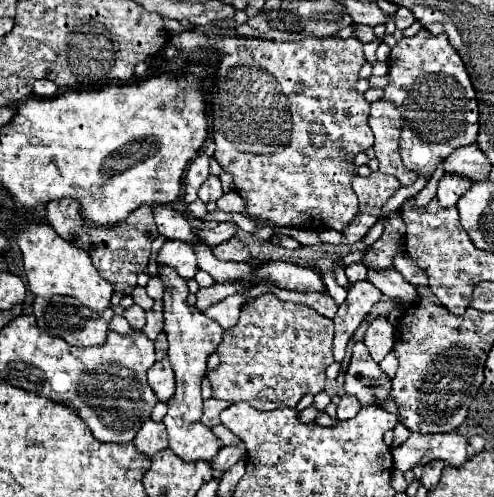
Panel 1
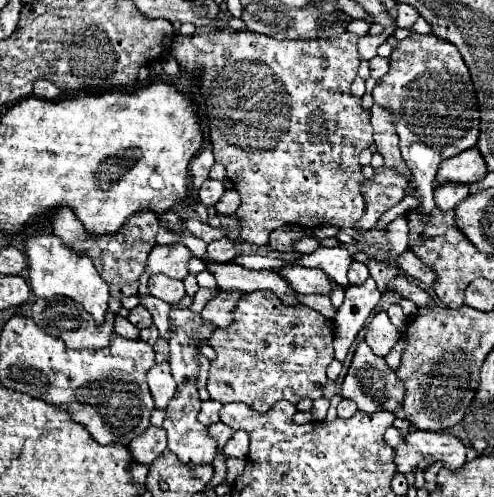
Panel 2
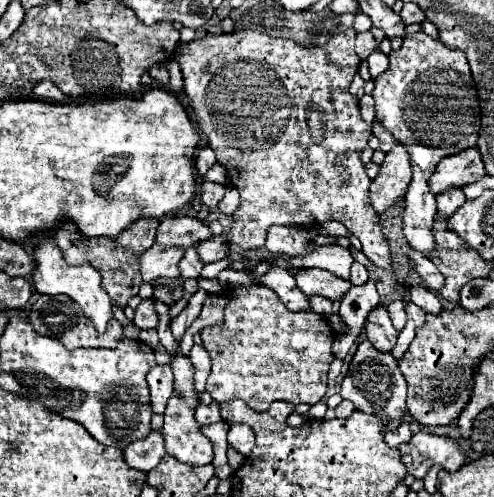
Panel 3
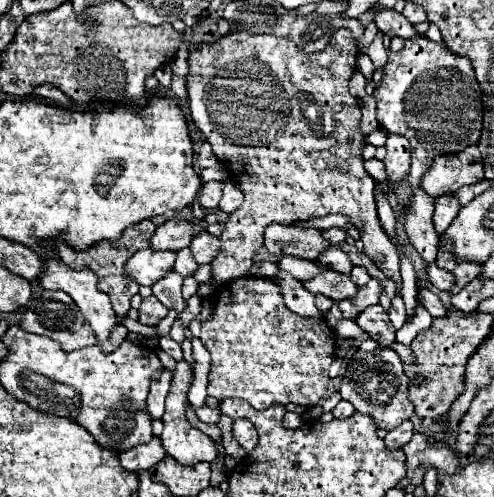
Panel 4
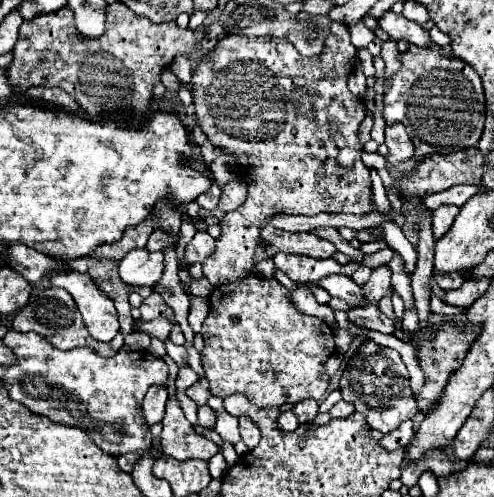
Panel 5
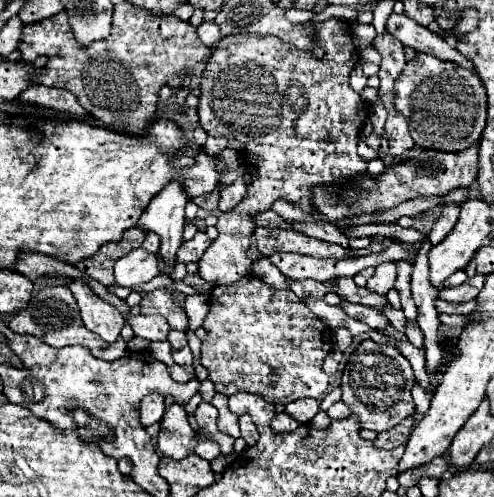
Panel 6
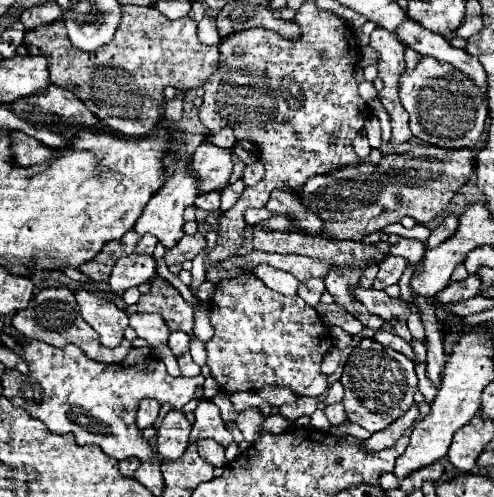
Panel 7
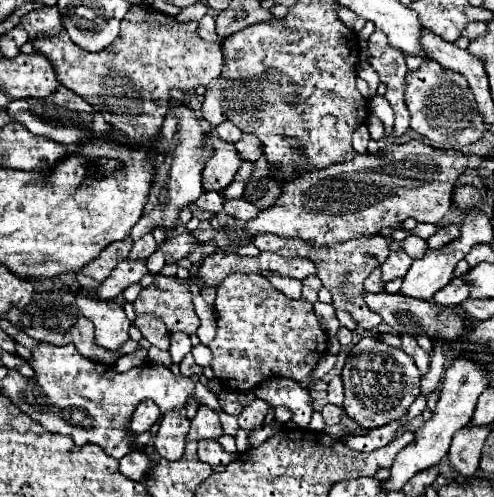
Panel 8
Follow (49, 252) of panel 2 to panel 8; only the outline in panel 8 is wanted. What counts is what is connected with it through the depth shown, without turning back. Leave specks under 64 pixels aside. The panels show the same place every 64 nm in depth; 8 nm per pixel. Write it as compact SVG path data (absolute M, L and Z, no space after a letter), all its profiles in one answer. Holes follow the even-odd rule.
M88 296L78 298L80 312L94 322L94 336L96 344L106 350L120 350L126 340L130 340L128 328L130 320L124 314L124 308L118 302L100 302Z

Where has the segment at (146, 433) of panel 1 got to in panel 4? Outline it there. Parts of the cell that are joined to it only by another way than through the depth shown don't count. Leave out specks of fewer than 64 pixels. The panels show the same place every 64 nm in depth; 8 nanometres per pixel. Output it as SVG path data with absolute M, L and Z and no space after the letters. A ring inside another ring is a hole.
M154 437L149 443L140 444L138 448L130 448L128 452L120 452L120 464L124 470L140 472L152 468L166 456L166 451L159 437Z

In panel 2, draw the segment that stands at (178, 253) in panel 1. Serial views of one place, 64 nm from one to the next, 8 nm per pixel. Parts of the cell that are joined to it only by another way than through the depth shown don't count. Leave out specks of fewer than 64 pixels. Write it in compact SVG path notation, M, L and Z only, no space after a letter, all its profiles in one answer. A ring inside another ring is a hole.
M156 244L152 248L152 252L148 254L146 260L146 274L154 276L154 274L166 274L170 278L178 278L184 280L188 276L186 270L186 262L190 260L192 252L184 246L184 244L168 244L168 246L160 246Z

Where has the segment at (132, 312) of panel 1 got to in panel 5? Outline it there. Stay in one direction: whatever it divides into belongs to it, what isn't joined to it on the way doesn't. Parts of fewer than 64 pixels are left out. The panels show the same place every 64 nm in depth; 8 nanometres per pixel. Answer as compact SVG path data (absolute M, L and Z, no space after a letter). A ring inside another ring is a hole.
M152 292L140 306L142 312L142 320L154 320L158 316L168 318L172 324L176 324L176 316L172 314L172 308L168 308L168 304L164 304L162 296L158 292Z

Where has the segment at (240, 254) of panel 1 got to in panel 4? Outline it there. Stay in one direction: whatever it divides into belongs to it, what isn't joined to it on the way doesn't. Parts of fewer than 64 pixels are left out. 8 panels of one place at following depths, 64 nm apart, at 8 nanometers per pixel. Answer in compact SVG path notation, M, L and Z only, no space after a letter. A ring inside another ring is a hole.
M206 230L194 236L194 240L190 242L190 252L198 264L210 264L210 260L214 260L214 256L218 254L218 248L220 240L210 236Z

